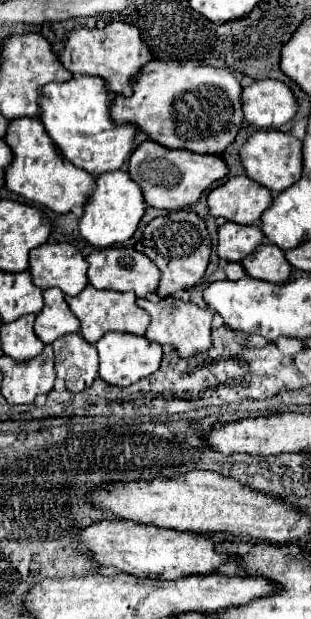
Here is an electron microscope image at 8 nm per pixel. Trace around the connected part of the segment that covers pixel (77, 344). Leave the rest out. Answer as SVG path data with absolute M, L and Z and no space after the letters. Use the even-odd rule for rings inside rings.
M80 333L66 335L62 339L56 339L52 343L54 355L56 355L56 371L58 377L66 383L68 391L84 391L86 387L92 385L92 381L98 377L98 353L92 343L86 343Z

